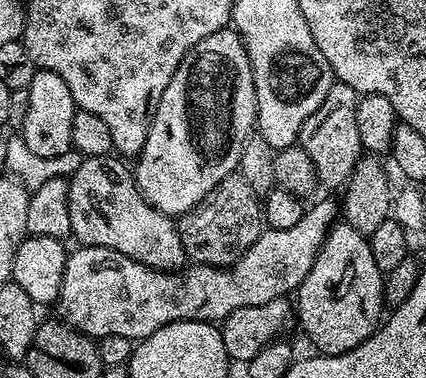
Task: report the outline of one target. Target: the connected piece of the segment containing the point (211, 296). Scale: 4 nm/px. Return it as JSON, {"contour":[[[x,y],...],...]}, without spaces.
{"contour":[[[321,200],[318,204],[309,204],[303,218],[291,226],[291,230],[275,230],[269,228],[262,231],[261,236],[234,263],[227,268],[216,268],[206,264],[193,264],[176,272],[163,272],[160,268],[148,268],[146,264],[127,258],[127,254],[119,254],[106,248],[78,247],[78,252],[68,253],[63,270],[63,286],[55,305],[56,315],[64,323],[70,324],[79,332],[90,338],[118,336],[134,342],[146,340],[155,330],[167,326],[171,322],[184,320],[207,320],[220,322],[226,320],[235,310],[263,306],[272,300],[279,300],[296,293],[298,286],[307,278],[311,266],[315,266],[315,258],[327,238],[329,229],[339,220],[338,201]]]}

